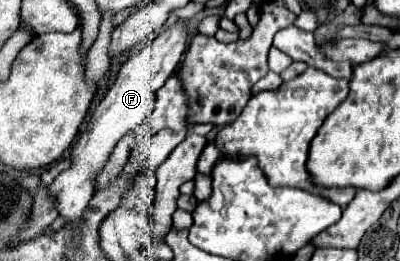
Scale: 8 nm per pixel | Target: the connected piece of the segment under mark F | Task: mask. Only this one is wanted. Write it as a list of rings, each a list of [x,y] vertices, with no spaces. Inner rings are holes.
[[[178,20],[174,26],[158,34],[144,50],[134,52],[120,68],[120,74],[104,100],[96,106],[86,132],[80,136],[76,146],[72,148],[72,160],[74,166],[70,170],[64,170],[56,180],[48,186],[48,196],[52,198],[54,208],[60,212],[60,216],[66,216],[68,224],[78,224],[84,210],[88,208],[90,198],[94,196],[94,176],[100,168],[104,168],[112,148],[116,142],[130,130],[136,128],[140,122],[144,122],[152,108],[154,108],[154,98],[156,90],[166,82],[166,78],[180,66],[184,50],[188,48],[190,42],[190,22],[188,20]]]

